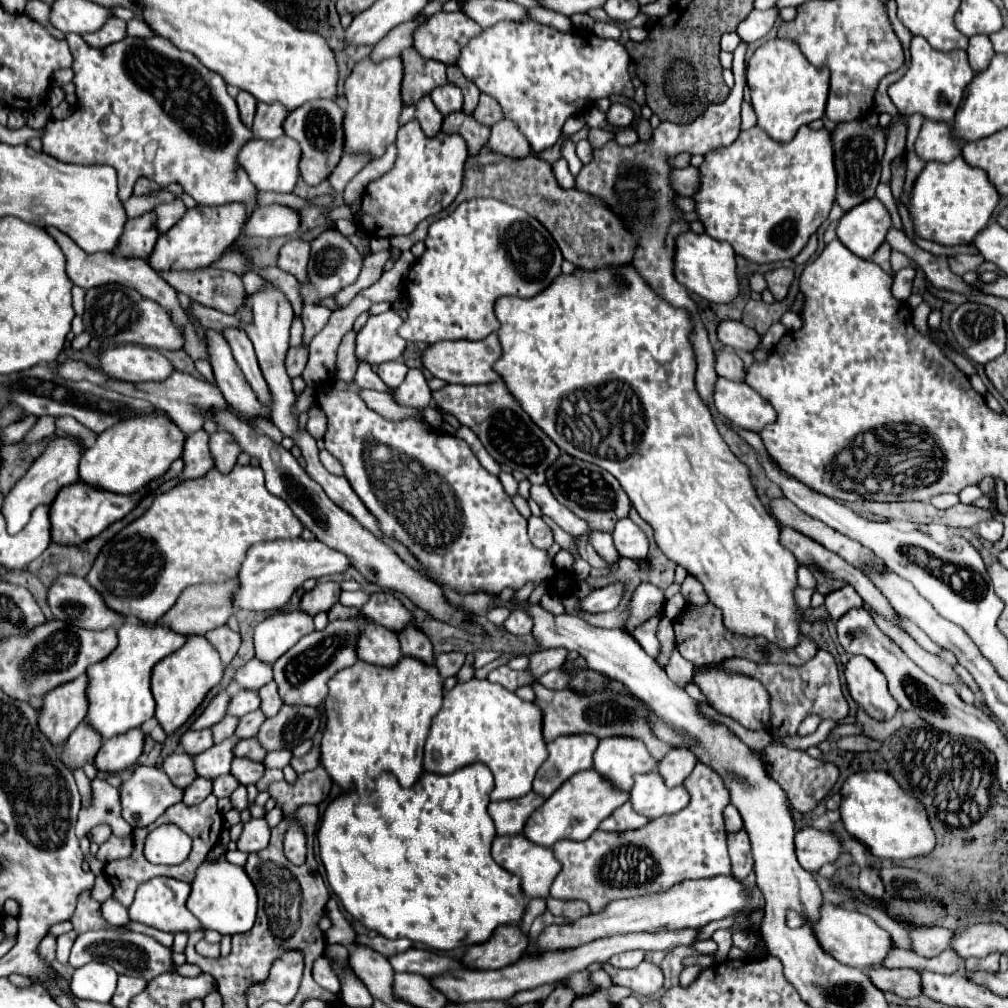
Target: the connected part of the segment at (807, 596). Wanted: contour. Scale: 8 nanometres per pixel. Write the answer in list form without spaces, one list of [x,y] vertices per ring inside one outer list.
[[[799,586],[794,590],[794,598],[801,609],[804,610],[810,607],[811,598],[814,591],[815,589],[804,589]]]

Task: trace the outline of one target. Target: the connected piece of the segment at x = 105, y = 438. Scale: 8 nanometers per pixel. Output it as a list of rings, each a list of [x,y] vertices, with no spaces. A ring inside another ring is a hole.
[[[142,413],[140,417],[118,421],[112,429],[100,433],[96,443],[84,451],[80,461],[80,479],[112,493],[132,495],[152,479],[162,477],[172,461],[182,455],[184,443],[186,435],[172,419],[168,421],[168,417],[162,417],[160,413]]]

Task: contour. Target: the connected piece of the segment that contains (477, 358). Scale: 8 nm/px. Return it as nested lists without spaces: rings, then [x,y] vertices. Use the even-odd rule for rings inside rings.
[[[492,333],[482,341],[440,341],[436,345],[430,345],[422,353],[422,367],[428,369],[434,377],[446,381],[446,383],[460,383],[460,385],[480,385],[480,383],[492,383],[500,379],[492,365],[500,357],[500,341],[498,335]]]

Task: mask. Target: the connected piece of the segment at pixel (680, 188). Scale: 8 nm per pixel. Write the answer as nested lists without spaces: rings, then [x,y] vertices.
[[[684,167],[684,169],[672,169],[670,171],[670,187],[678,195],[692,195],[698,185],[698,169],[696,167]]]

